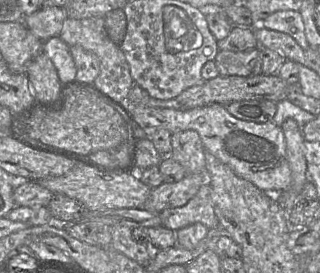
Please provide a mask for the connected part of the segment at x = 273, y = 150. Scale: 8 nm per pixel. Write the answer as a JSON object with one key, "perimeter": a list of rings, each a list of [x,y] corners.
{"perimeter":[[[139,104],[126,105],[132,122],[146,131],[164,128],[171,134],[194,130],[205,151],[214,155],[235,174],[251,182],[258,189],[278,194],[291,183],[291,170],[286,160],[286,145],[281,127],[273,122],[255,123],[235,118],[222,104],[209,104],[190,110],[152,108]]]}

